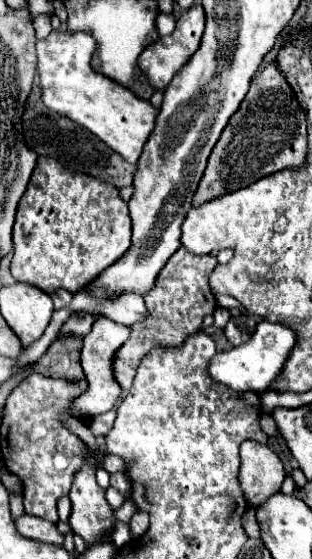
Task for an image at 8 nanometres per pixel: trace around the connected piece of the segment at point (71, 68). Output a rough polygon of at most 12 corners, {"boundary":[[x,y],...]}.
{"boundary":[[36,40],[42,102],[130,164],[158,110],[94,72],[96,40]]}

